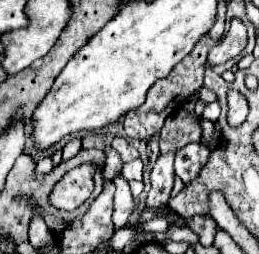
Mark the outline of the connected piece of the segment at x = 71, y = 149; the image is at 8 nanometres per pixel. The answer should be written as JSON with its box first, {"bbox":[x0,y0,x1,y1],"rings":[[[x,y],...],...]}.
{"bbox":[62,138,82,161],"rings":[[[79,138],[71,139],[62,150],[62,160],[66,161],[74,157],[79,151],[82,140]]]}

